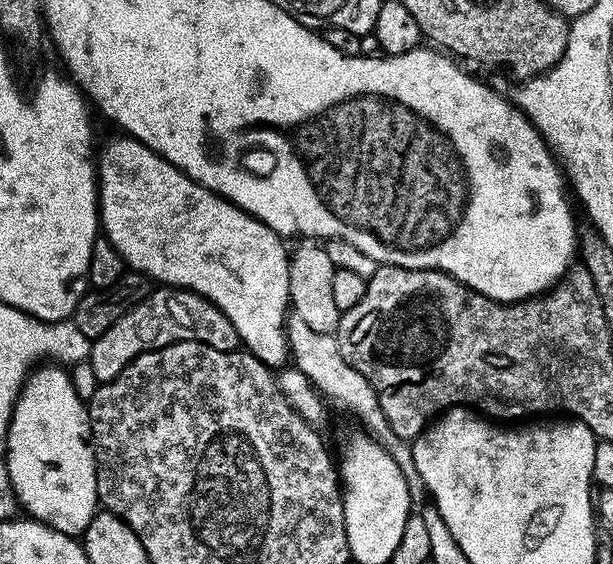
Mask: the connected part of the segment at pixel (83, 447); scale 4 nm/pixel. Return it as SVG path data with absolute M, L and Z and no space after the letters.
M40 366L28 373L24 387L20 389L20 395L16 398L16 407L12 409L12 422L8 426L8 447L6 449L6 463L12 488L16 492L16 503L21 509L24 508L29 517L40 521L41 524L50 526L62 534L76 538L90 526L93 516L98 511L98 497L96 494L96 456L92 452L92 427L88 425L88 410L85 401L74 390L72 377L63 367L60 366Z

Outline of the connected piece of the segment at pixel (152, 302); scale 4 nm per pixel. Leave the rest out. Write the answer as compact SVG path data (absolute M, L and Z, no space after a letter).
M160 286L148 297L141 299L125 312L106 334L92 341L92 348L88 351L86 363L94 370L97 381L107 382L116 377L134 358L183 340L202 342L206 346L214 346L214 350L239 352L242 341L238 330L222 310L194 292L185 292Z

